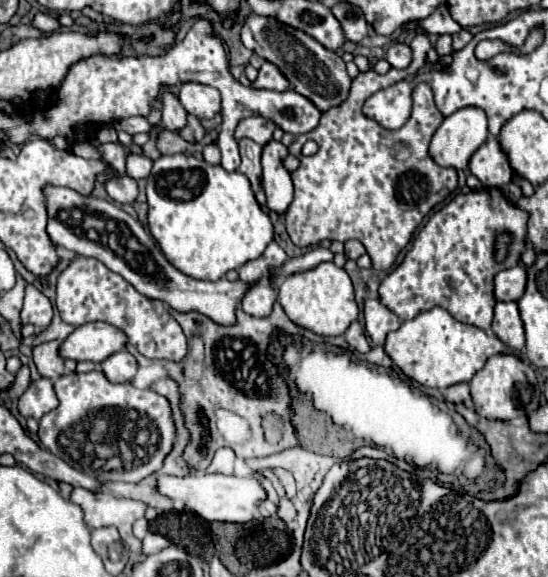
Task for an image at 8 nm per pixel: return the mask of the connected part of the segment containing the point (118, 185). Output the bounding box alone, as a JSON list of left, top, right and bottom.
[106,175,138,205]

